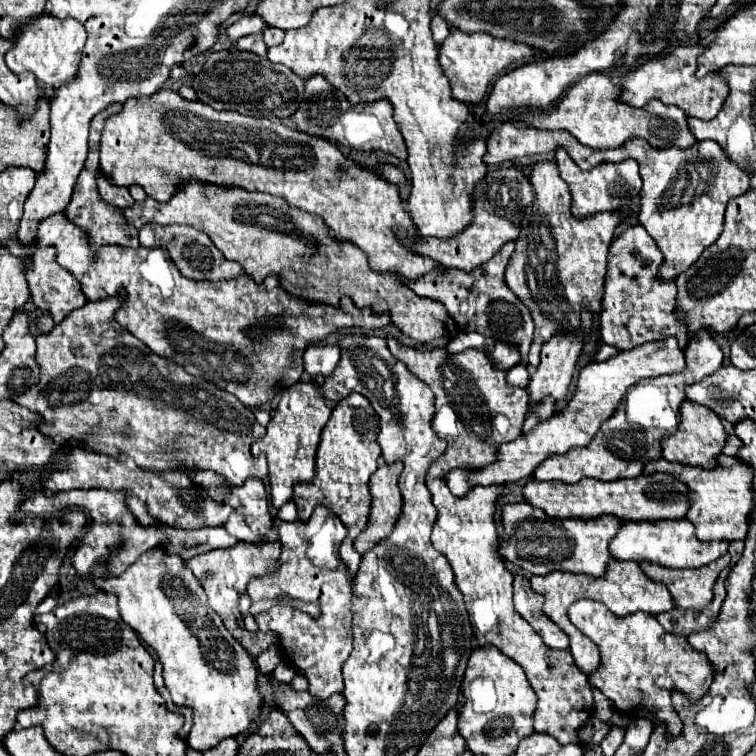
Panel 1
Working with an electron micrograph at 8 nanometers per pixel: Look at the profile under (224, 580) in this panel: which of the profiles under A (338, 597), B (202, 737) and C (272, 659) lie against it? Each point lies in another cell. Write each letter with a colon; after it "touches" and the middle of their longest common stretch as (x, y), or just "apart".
A: touches (270, 572)
B: touches (215, 609)
C: touches (267, 649)

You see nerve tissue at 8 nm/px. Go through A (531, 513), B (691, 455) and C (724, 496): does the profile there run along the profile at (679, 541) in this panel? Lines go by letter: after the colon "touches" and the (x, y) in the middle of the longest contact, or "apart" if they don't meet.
A: touches (612, 540)
B: apart
C: touches (703, 539)

